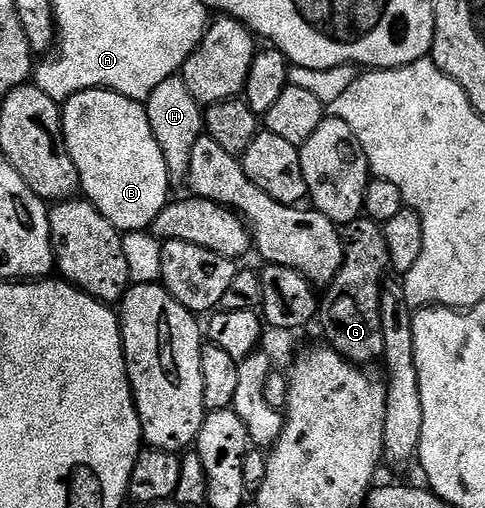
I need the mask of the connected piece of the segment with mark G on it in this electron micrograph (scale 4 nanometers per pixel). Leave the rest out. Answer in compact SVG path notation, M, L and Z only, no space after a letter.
M362 215L350 221L341 233L341 243L345 246L345 258L335 275L335 279L324 290L319 301L319 325L326 337L328 348L355 365L369 367L372 361L380 362L385 356L383 331L379 319L379 299L381 286L390 268L389 248L384 228L376 221Z

